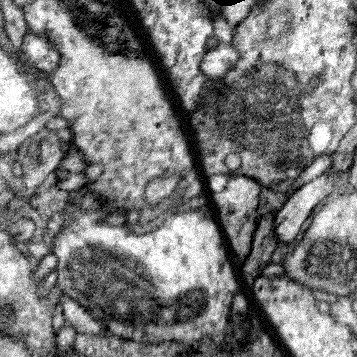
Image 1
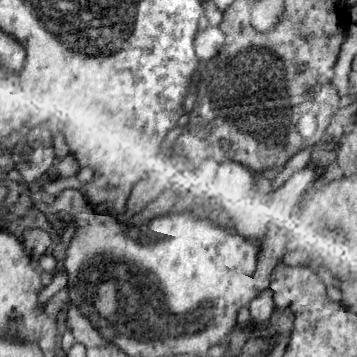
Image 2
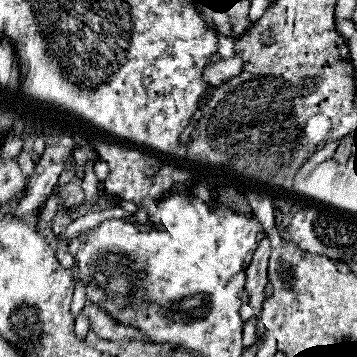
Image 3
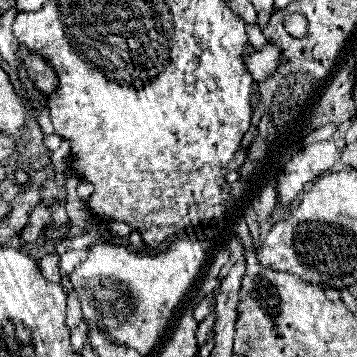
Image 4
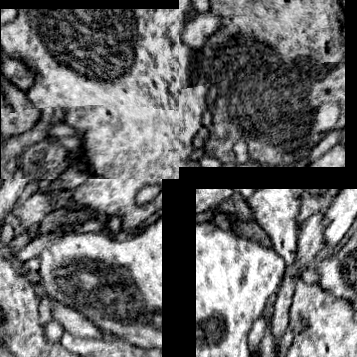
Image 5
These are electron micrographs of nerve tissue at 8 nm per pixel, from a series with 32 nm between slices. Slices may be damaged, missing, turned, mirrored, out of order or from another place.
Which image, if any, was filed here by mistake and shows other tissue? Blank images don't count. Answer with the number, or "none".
none

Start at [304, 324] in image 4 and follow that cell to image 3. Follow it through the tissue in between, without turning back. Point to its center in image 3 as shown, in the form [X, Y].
[317, 315]

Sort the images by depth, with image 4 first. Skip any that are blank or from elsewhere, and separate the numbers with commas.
4, 3, 5, 1, 2

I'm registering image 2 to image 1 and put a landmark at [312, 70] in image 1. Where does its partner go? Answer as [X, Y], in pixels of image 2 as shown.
[298, 57]

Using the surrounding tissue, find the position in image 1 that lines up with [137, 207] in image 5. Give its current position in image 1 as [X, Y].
[151, 202]

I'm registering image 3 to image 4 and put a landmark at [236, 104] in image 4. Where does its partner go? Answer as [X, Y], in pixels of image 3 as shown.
[185, 101]

